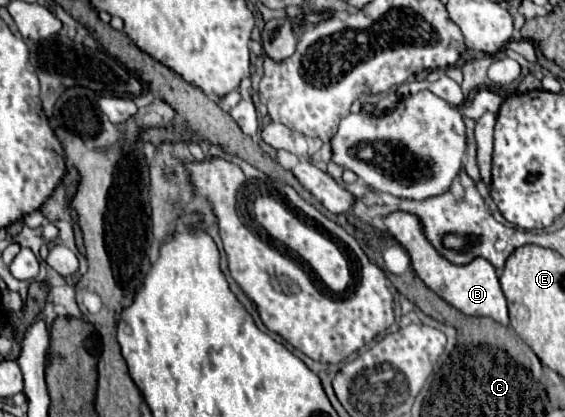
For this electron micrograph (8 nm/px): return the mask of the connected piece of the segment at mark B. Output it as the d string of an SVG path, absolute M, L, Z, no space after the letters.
M395 212L383 220L385 228L393 234L393 238L407 250L411 258L411 266L415 274L425 282L427 288L431 288L435 294L439 294L447 304L455 306L467 316L489 316L495 322L509 326L507 316L507 302L503 296L503 290L499 286L499 278L495 274L495 268L485 258L475 258L469 266L453 266L443 256L435 252L435 248L425 240L421 226L417 222L417 216L407 212Z

